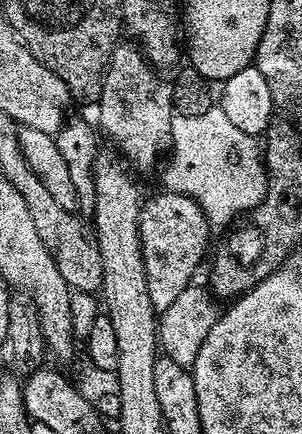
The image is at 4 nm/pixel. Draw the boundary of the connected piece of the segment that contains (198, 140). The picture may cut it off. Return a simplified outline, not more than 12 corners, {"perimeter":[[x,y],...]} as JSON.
{"perimeter":[[219,107],[173,116],[163,188],[209,226],[267,193],[257,138]]}

